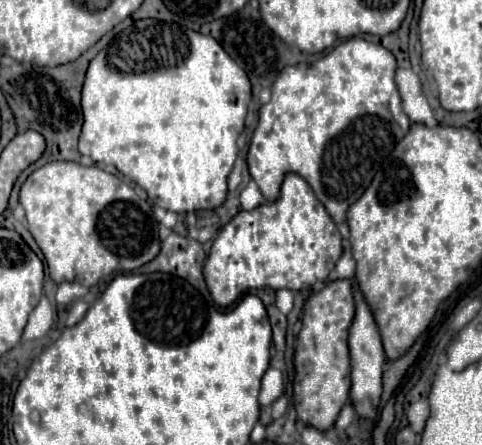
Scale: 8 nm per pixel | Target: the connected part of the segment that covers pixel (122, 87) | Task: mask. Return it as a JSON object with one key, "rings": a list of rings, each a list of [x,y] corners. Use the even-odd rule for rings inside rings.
{"rings":[[[155,18],[137,20],[137,22],[133,22],[131,28],[125,28],[123,32],[119,32],[109,42],[109,46],[103,48],[91,60],[91,64],[87,68],[83,90],[81,90],[83,128],[81,128],[81,136],[79,136],[79,152],[91,156],[93,162],[113,164],[131,182],[141,186],[155,206],[161,206],[161,208],[171,210],[171,212],[195,212],[195,210],[203,210],[203,208],[217,208],[225,202],[225,196],[227,196],[227,176],[229,176],[233,162],[237,158],[237,152],[239,152],[237,150],[237,138],[243,132],[249,100],[251,100],[251,84],[249,84],[245,70],[221,48],[221,44],[215,38],[203,36],[195,30],[181,28],[177,24],[167,24],[167,22],[161,22]]]}

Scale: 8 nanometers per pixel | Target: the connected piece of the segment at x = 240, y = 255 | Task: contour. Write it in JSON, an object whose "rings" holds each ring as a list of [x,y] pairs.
{"rings":[[[291,172],[285,176],[275,202],[265,202],[255,210],[241,210],[221,228],[213,240],[203,272],[207,272],[207,288],[213,302],[229,308],[245,292],[255,288],[301,290],[319,280],[327,280],[339,256],[341,234],[337,226],[309,184]]]}

